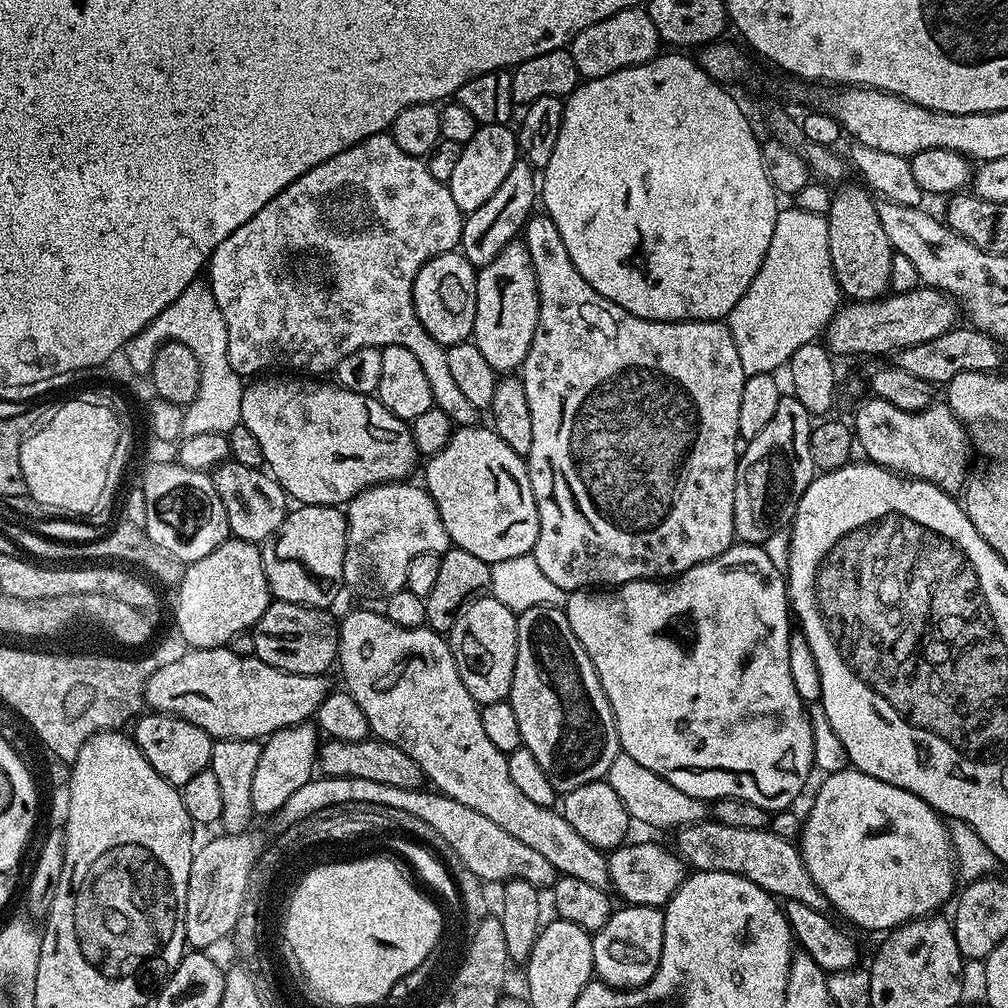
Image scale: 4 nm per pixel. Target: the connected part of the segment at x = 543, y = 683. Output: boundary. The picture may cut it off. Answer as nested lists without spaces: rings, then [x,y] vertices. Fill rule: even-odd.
[[[534,606],[517,615],[516,633],[518,654],[514,666],[514,682],[507,703],[512,705],[514,718],[518,718],[523,747],[528,748],[534,758],[538,758],[538,766],[546,770],[546,778],[550,778],[557,793],[567,794],[578,786],[605,779],[614,758],[622,750],[618,730],[612,707],[594,670],[594,662],[590,662],[590,654],[586,654],[582,642],[574,638],[568,615],[564,613],[563,607]]]

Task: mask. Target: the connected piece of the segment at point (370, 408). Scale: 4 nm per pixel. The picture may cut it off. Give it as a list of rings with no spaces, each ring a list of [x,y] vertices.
[[[272,374],[269,380],[260,380],[264,378],[256,378],[245,387],[242,394],[242,414],[240,422],[246,426],[246,430],[250,430],[250,434],[254,434],[254,438],[258,438],[259,445],[262,446],[262,454],[264,455],[264,463],[267,471],[283,486],[285,492],[293,501],[300,504],[327,504],[329,506],[344,506],[348,501],[353,500],[359,492],[367,488],[373,488],[376,484],[391,484],[400,482],[405,479],[404,476],[418,461],[418,453],[414,446],[414,438],[412,437],[411,427],[394,414],[390,414],[390,410],[386,410],[386,406],[382,406],[382,402],[375,395],[367,396],[366,394],[354,394],[350,390],[346,390],[341,384],[329,382],[324,378],[301,378],[296,374],[284,374],[288,376],[276,376],[280,374]]]

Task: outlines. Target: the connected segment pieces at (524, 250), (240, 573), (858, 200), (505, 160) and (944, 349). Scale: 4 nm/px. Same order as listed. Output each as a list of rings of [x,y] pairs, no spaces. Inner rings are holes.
[[[523,242],[505,246],[502,254],[476,273],[476,309],[471,339],[497,374],[512,374],[523,365],[538,326],[538,282],[530,250]]]
[[[229,538],[222,541],[206,558],[198,558],[187,565],[176,596],[176,628],[192,648],[223,648],[231,645],[234,637],[255,628],[258,618],[266,614],[274,597],[266,582],[266,570],[262,566],[264,557],[260,544],[251,544],[249,540]]]
[[[859,183],[847,184],[843,185],[845,188],[840,193],[837,191],[833,195],[826,217],[830,262],[841,293],[849,301],[878,300],[890,288],[890,266],[894,249],[890,238],[886,238],[886,230],[882,230],[873,193]]]
[[[481,124],[474,138],[461,147],[454,174],[446,182],[460,212],[467,214],[486,206],[486,201],[502,186],[506,174],[510,174],[510,166],[518,158],[518,136],[510,129],[508,124]]]
[[[957,326],[938,338],[932,338],[930,342],[920,342],[913,348],[903,348],[901,352],[895,353],[894,364],[895,367],[914,374],[914,378],[922,378],[934,386],[947,386],[954,374],[997,371],[1004,356],[1005,349],[1001,348],[993,336],[987,336],[971,326]]]

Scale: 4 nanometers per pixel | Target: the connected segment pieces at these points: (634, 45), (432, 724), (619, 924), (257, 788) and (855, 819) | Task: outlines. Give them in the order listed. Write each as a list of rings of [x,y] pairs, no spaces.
[[[643,7],[618,10],[618,14],[602,22],[594,22],[594,26],[586,26],[586,30],[576,35],[570,45],[574,66],[578,66],[581,77],[590,80],[650,62],[661,48],[662,41],[658,30],[654,28],[654,22],[650,22]]]
[[[376,610],[376,612],[352,612],[344,621],[342,619],[339,621],[338,627],[340,633],[338,634],[336,658],[338,669],[340,668],[340,676],[344,679],[343,687],[354,698],[354,702],[358,702],[358,706],[362,706],[362,714],[366,714],[368,731],[375,739],[390,742],[390,746],[398,746],[398,750],[403,750],[406,754],[410,754],[410,758],[414,758],[414,762],[418,762],[418,766],[424,772],[427,783],[436,792],[449,796],[455,802],[470,806],[473,810],[478,810],[478,813],[482,814],[483,817],[490,818],[498,826],[502,826],[503,830],[506,830],[506,834],[514,835],[514,838],[520,842],[524,842],[532,850],[537,850],[538,854],[545,855],[559,875],[578,878],[582,882],[605,891],[609,889],[611,880],[609,878],[607,855],[601,849],[591,846],[586,838],[582,838],[578,830],[574,830],[574,826],[570,826],[570,822],[566,822],[563,811],[557,810],[555,807],[543,808],[542,806],[538,806],[538,802],[530,802],[530,798],[526,798],[526,794],[522,794],[522,790],[518,790],[518,786],[514,786],[514,781],[510,778],[508,757],[505,753],[498,750],[498,746],[494,746],[494,742],[490,742],[490,737],[487,736],[486,730],[482,726],[482,718],[480,717],[481,705],[476,703],[475,698],[470,694],[470,690],[466,690],[466,686],[458,674],[458,666],[454,662],[451,643],[441,633],[433,632],[427,626],[423,628],[398,626],[394,622],[390,622],[388,617],[380,610]]]
[[[629,904],[613,911],[601,929],[592,936],[592,971],[595,979],[612,988],[641,988],[658,970],[658,962],[662,958],[662,942],[664,941],[664,913],[660,908],[651,908],[649,904]]]
[[[305,722],[283,728],[263,741],[258,758],[258,767],[254,769],[254,778],[250,782],[250,802],[253,813],[271,817],[286,802],[290,794],[312,779],[318,764],[318,729],[315,723]]]
[[[851,766],[843,768],[840,772],[827,773],[823,779],[820,789],[816,792],[816,797],[812,800],[812,809],[808,812],[808,820],[806,816],[803,821],[802,831],[798,837],[798,847],[806,862],[806,870],[810,870],[810,878],[814,878],[818,890],[822,890],[822,894],[826,894],[829,905],[833,909],[837,908],[846,919],[857,924],[858,927],[865,928],[868,932],[880,932],[879,934],[887,933],[893,928],[900,928],[912,920],[939,913],[943,909],[940,907],[948,899],[949,901],[953,899],[958,888],[956,858],[952,850],[950,828],[947,823],[943,824],[945,821],[942,819],[941,813],[935,812],[926,801],[910,794],[904,788],[890,786],[890,782],[882,782],[878,778],[870,778],[870,774],[862,774]]]

